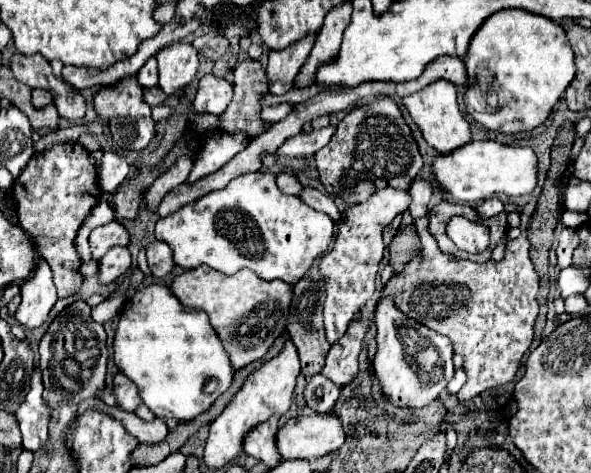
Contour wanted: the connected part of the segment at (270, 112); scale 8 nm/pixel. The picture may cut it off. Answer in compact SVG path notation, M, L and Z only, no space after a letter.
M278 104L278 106L268 106L262 110L262 122L266 124L276 124L278 120L282 120L282 116L286 116L286 112L290 112L294 106L292 104Z

